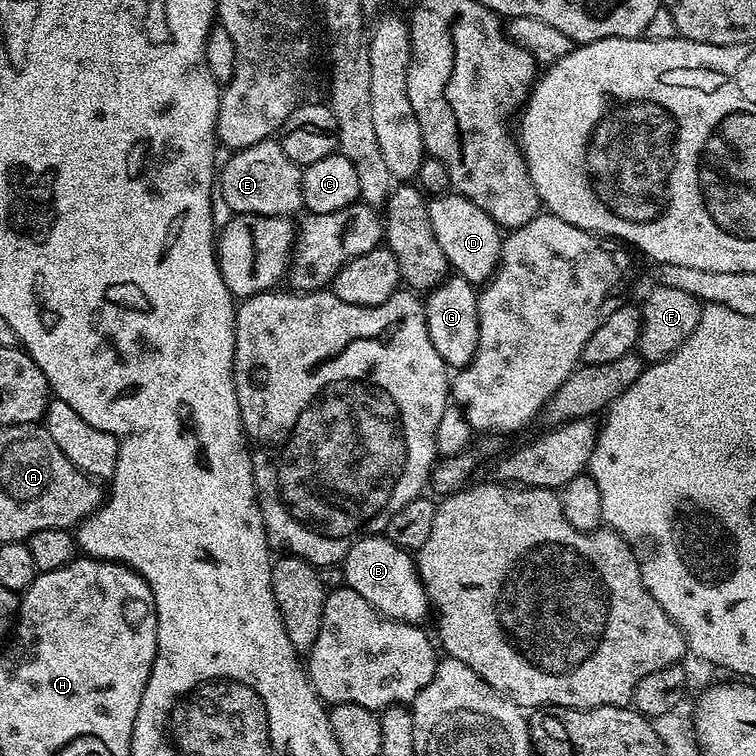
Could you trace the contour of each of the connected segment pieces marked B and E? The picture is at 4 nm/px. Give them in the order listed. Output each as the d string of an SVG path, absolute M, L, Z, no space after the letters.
M387 535L364 536L354 542L354 546L350 546L342 561L342 580L347 587L362 594L362 598L366 598L366 602L370 602L370 606L377 608L383 616L419 625L425 623L427 616L429 619L428 595L420 575L416 573L413 553L390 542Z
M269 138L258 142L249 148L242 148L232 152L232 157L226 168L218 173L218 191L222 198L226 198L226 206L230 206L232 213L246 215L266 215L295 217L296 211L304 208L304 195L302 194L302 178L304 173L301 165L295 164L286 158L286 150L275 139Z

